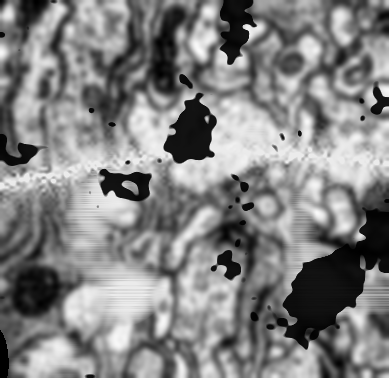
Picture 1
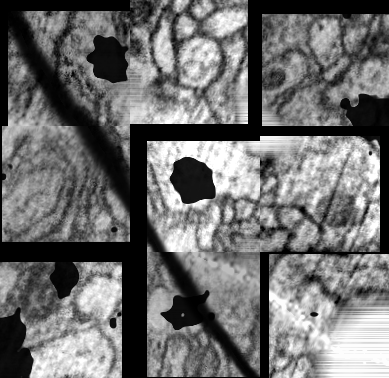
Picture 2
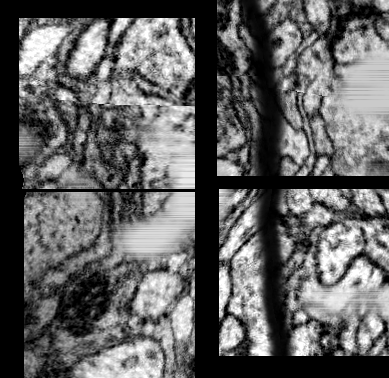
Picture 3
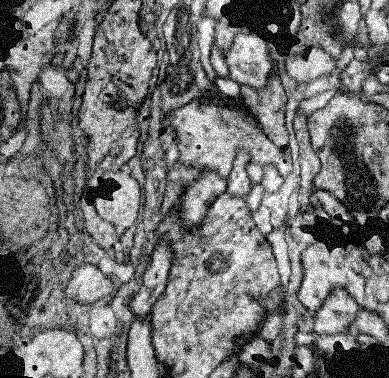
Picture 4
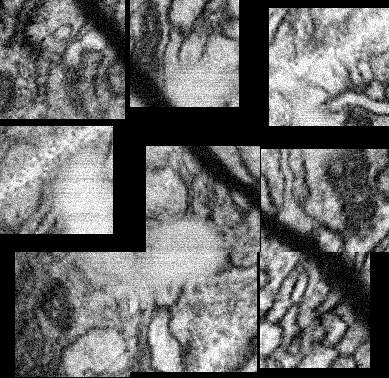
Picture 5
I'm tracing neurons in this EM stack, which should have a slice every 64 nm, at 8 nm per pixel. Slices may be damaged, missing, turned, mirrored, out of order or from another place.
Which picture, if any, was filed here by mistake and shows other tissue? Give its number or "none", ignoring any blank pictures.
none

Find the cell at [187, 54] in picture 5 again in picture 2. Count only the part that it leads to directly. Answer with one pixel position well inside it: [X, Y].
[202, 6]

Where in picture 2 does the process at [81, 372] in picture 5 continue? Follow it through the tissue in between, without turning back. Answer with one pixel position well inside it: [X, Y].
[83, 354]

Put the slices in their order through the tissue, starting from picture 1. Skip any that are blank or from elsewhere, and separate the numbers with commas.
1, 2, 3, 4, 5

